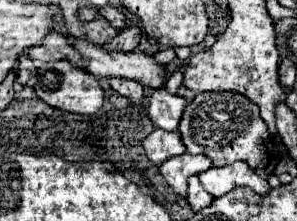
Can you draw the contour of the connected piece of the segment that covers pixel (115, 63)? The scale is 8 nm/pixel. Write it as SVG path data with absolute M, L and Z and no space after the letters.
M82 45L80 53L84 55L88 71L96 77L132 79L152 89L164 87L166 67L156 63L150 55L144 55L140 51L106 53L104 49L94 49L94 45Z

